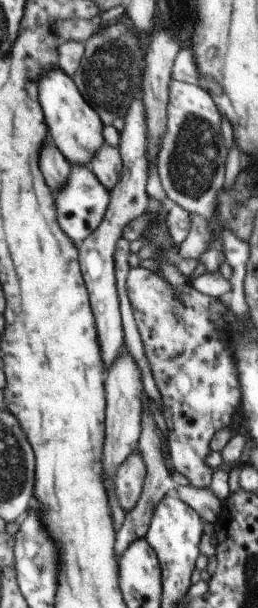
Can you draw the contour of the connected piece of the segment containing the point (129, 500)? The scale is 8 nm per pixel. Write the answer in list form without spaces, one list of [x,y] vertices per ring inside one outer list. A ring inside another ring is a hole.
[[[140,451],[130,454],[119,466],[114,491],[122,509],[128,513],[137,504],[145,480],[145,463]]]

